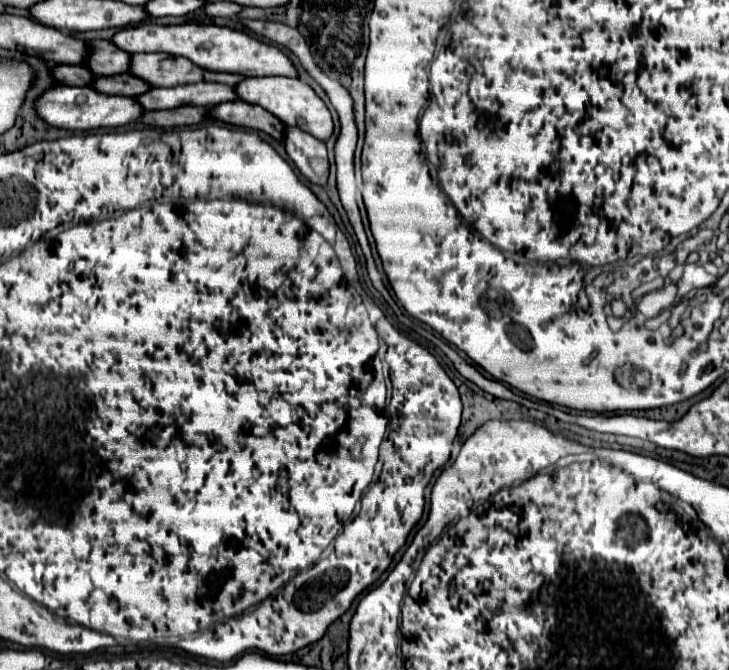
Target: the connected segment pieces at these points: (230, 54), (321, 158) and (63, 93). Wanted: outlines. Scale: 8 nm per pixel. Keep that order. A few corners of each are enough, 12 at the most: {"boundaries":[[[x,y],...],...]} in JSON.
{"boundaries":[[[219,25],[125,27],[127,53],[183,55],[207,71],[297,77],[281,49]],[[285,125],[283,143],[295,167],[317,185],[327,183],[325,143]],[[53,87],[35,99],[51,127],[119,127],[141,115],[131,97]]]}

